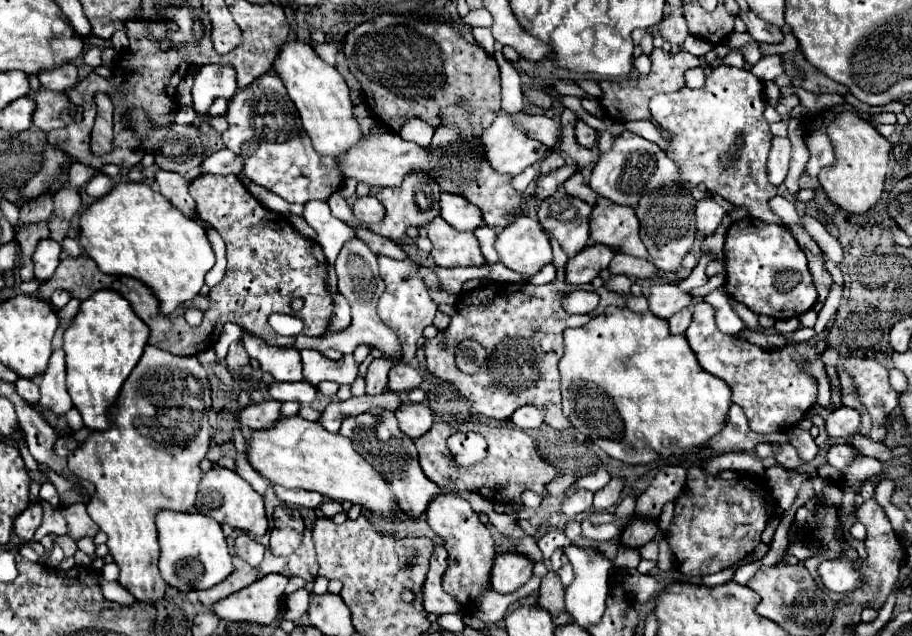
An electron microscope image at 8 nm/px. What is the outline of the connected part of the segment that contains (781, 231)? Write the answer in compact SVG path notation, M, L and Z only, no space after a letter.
M754 217L740 219L730 225L724 255L726 295L748 305L756 315L768 315L774 319L796 317L812 309L816 303L818 293L812 285L806 255L786 227L768 225Z

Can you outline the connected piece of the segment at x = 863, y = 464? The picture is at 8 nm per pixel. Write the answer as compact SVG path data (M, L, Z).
M858 457L848 469L842 471L844 475L844 483L842 485L850 485L854 491L858 489L858 485L874 475L880 475L884 469L884 463L880 463L878 459L872 457Z

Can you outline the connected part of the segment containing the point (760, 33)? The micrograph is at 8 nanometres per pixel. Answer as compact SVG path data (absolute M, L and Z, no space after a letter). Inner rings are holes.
M740 9L738 17L746 23L748 27L748 33L756 39L756 41L762 41L762 43L780 43L782 41L782 31L778 27L774 27L772 23L764 21L764 19L758 19L750 9Z

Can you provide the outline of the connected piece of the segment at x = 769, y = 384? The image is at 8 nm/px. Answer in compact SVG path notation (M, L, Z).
M700 301L694 307L694 317L686 329L686 339L698 357L704 371L720 377L732 389L732 401L744 409L748 427L756 433L788 431L808 413L818 397L818 381L810 365L822 355L814 345L786 345L778 351L766 351L758 345L742 341L734 335L720 333L714 323L714 311Z

